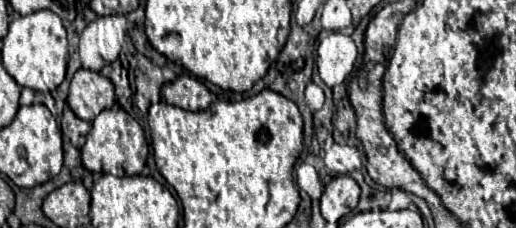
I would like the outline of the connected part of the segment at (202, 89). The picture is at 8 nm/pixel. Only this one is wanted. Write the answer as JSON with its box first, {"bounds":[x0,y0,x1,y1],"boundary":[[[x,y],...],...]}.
{"bounds":[162,74,212,112],"boundary":[[[186,74],[178,76],[174,82],[166,84],[162,88],[162,96],[168,104],[184,108],[184,110],[192,110],[192,112],[200,112],[212,106],[212,94],[210,90],[196,78],[190,78]]]}

